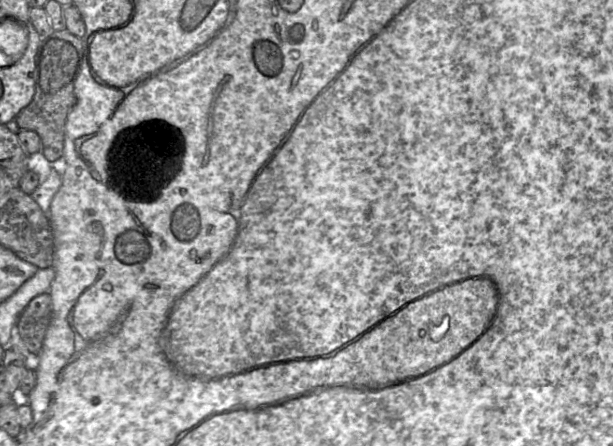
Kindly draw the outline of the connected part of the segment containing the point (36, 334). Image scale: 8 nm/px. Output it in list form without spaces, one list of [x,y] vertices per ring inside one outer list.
[[[43,293],[34,297],[17,321],[20,337],[27,350],[40,355],[42,343],[50,323],[52,300],[49,293]]]

